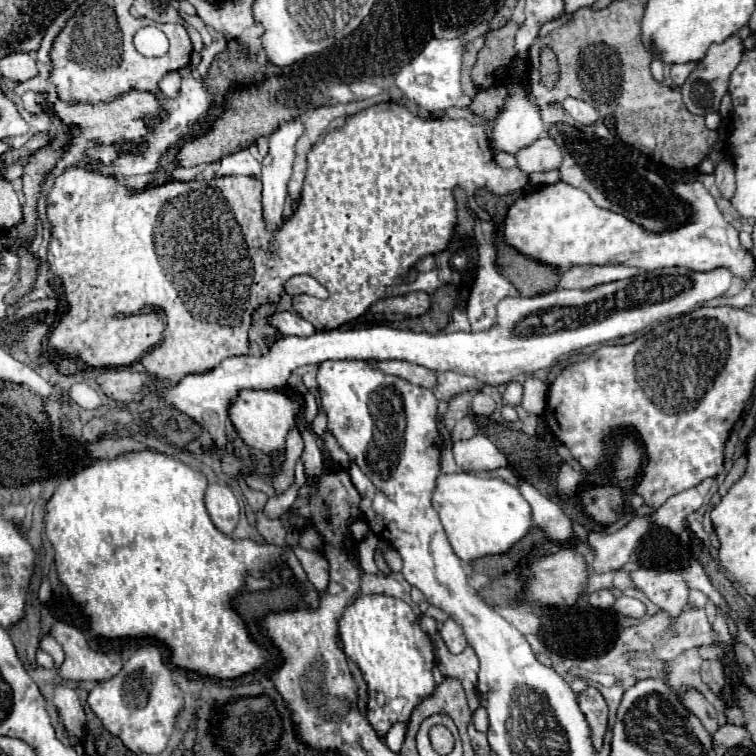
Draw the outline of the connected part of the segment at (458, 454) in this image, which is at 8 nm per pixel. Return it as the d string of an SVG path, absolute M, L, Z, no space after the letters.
M484 434L454 442L454 458L460 468L470 472L486 472L498 466L506 466L504 454Z

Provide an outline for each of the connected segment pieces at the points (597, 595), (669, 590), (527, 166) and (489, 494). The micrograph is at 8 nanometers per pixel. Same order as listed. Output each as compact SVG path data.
M606 588L606 590L598 590L598 592L592 592L590 596L590 604L594 608L610 608L614 604L614 594Z
M640 568L640 570L634 570L630 578L672 620L682 614L688 600L688 586L682 580L680 572Z
M544 136L538 142L534 142L534 146L520 150L516 154L516 160L518 160L518 168L526 176L532 176L536 172L558 170L562 164L562 150L550 136Z
M440 474L436 480L432 504L440 514L446 536L454 552L464 562L484 556L506 554L534 526L532 508L516 486L502 478L482 478L468 474Z

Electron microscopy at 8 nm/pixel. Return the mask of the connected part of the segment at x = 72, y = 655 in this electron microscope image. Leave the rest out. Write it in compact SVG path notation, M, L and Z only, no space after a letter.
M56 622L50 628L50 636L64 650L64 662L56 668L60 680L100 682L112 678L122 668L120 652L102 652L92 648L84 634L70 624Z

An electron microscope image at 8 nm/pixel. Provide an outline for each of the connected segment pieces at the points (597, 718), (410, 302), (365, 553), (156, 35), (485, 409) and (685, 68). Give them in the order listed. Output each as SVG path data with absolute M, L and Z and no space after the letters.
M592 686L578 694L578 704L590 724L592 744L596 750L600 750L604 734L606 734L606 726L608 726L608 706L606 706L602 694Z
M410 292L404 296L396 296L396 298L386 298L386 300L378 300L374 302L374 306L370 306L372 312L398 312L398 314L406 314L406 316L422 316L428 312L428 308L432 306L432 296L428 292Z
M368 532L366 538L358 544L358 558L360 558L360 568L368 574L380 574L380 570L376 568L376 562L374 562L374 550L378 546L378 536Z
M146 26L136 32L134 46L142 56L164 56L168 52L168 39L156 26Z
M478 392L472 398L472 412L476 416L492 416L492 412L494 412L494 400L490 396L486 396L484 392Z
M686 62L686 64L674 64L674 66L670 68L672 82L674 82L676 86L682 86L682 84L684 84L684 80L688 78L688 74L690 74L694 68L696 68L696 64L694 64L694 62Z

